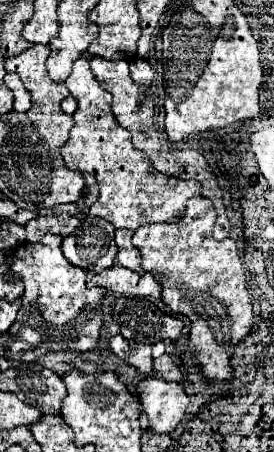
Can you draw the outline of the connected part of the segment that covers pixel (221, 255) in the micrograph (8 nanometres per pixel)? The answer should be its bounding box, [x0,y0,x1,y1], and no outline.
[132,197,254,383]

